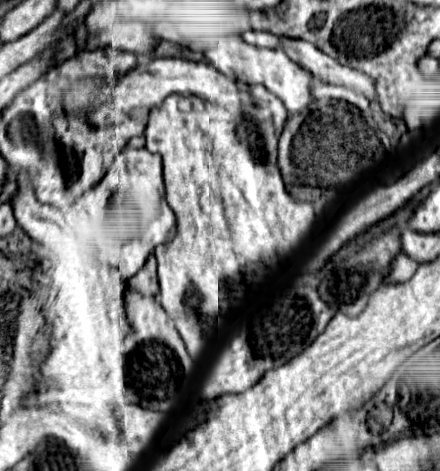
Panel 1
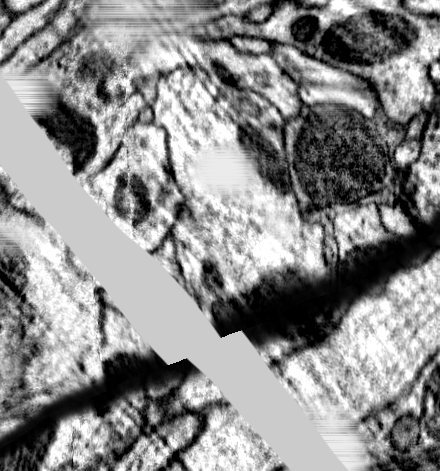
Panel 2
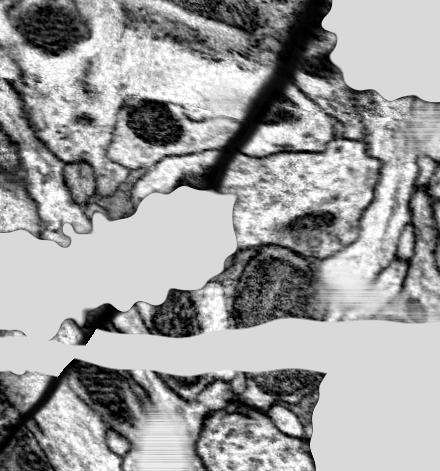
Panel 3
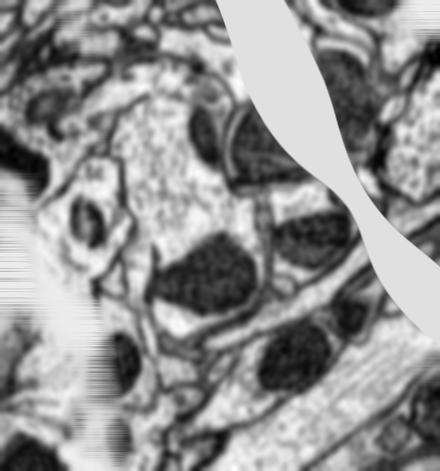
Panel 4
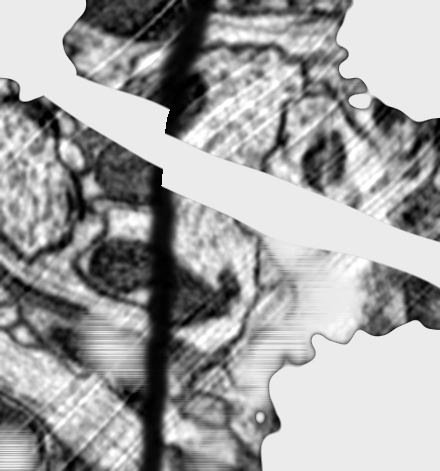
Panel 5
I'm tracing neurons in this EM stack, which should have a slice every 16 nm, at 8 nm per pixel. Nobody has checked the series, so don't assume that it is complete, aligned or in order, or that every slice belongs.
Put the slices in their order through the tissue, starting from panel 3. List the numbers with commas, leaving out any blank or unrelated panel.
3, 5, 1, 4, 2

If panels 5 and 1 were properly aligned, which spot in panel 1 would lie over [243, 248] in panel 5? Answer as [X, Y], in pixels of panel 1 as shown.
[173, 259]

